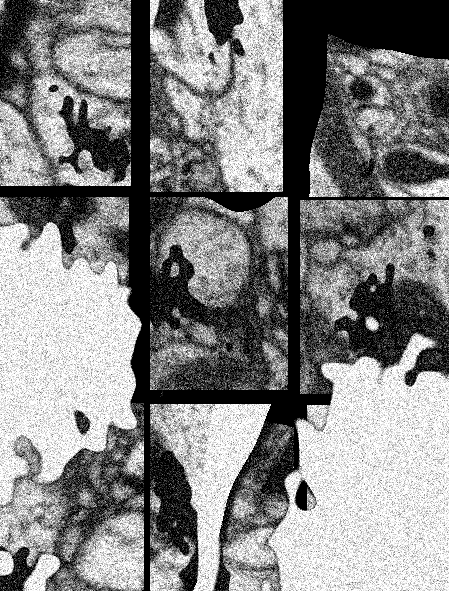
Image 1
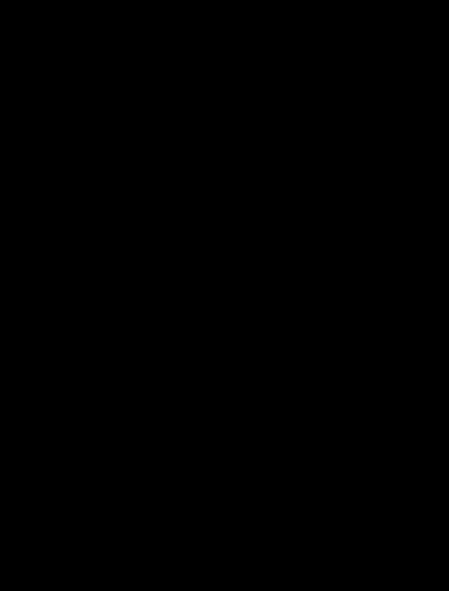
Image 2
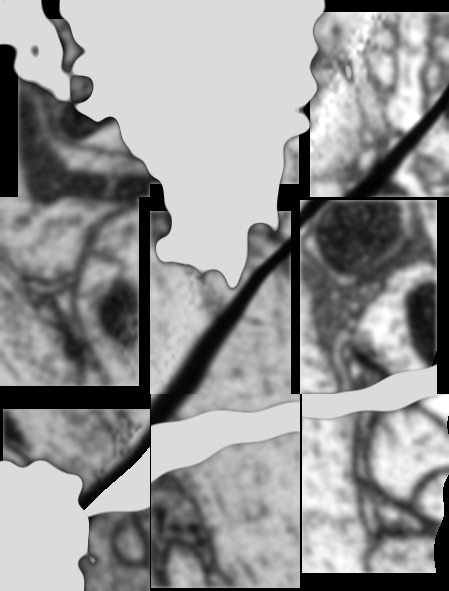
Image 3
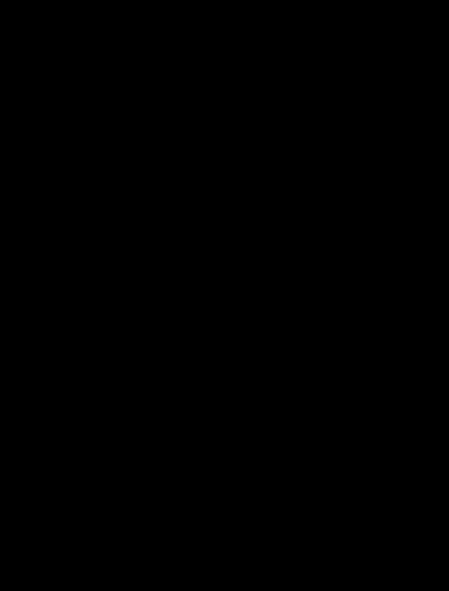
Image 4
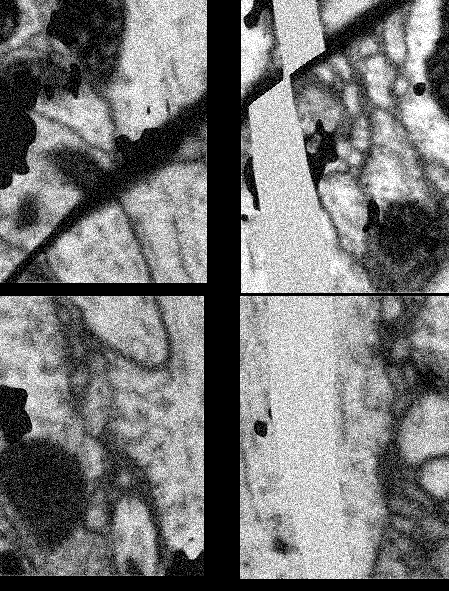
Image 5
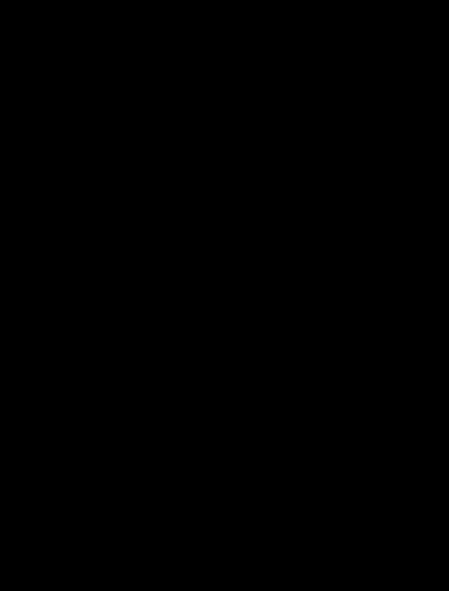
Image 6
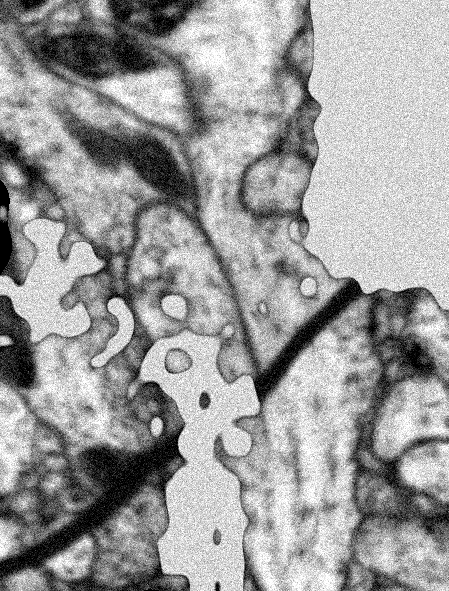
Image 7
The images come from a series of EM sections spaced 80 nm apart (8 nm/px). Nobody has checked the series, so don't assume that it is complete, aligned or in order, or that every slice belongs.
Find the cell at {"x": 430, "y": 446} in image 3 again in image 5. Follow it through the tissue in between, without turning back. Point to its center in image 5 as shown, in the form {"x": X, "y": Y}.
{"x": 439, "y": 425}

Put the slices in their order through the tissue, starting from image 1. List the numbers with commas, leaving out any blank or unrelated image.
1, 3, 7, 5

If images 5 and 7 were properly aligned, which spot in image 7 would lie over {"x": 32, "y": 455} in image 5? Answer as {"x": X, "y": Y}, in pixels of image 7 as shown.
{"x": 112, "y": 454}

